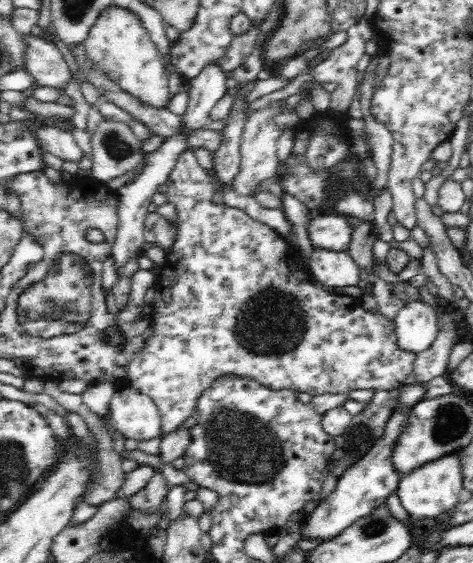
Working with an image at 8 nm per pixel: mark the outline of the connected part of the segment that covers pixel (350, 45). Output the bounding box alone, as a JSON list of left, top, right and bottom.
[311,22,373,112]

